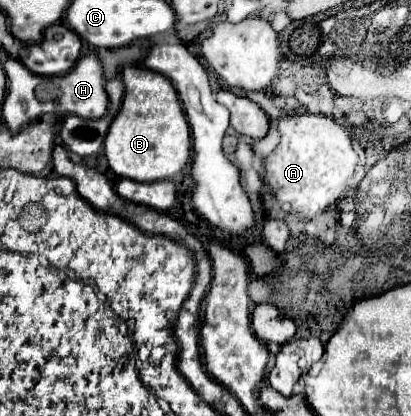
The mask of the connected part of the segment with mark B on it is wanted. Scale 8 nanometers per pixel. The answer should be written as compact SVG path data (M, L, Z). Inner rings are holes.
M126 67L122 79L126 87L124 101L104 141L108 165L116 175L140 183L172 179L192 161L190 125L178 93L164 75L144 67Z

